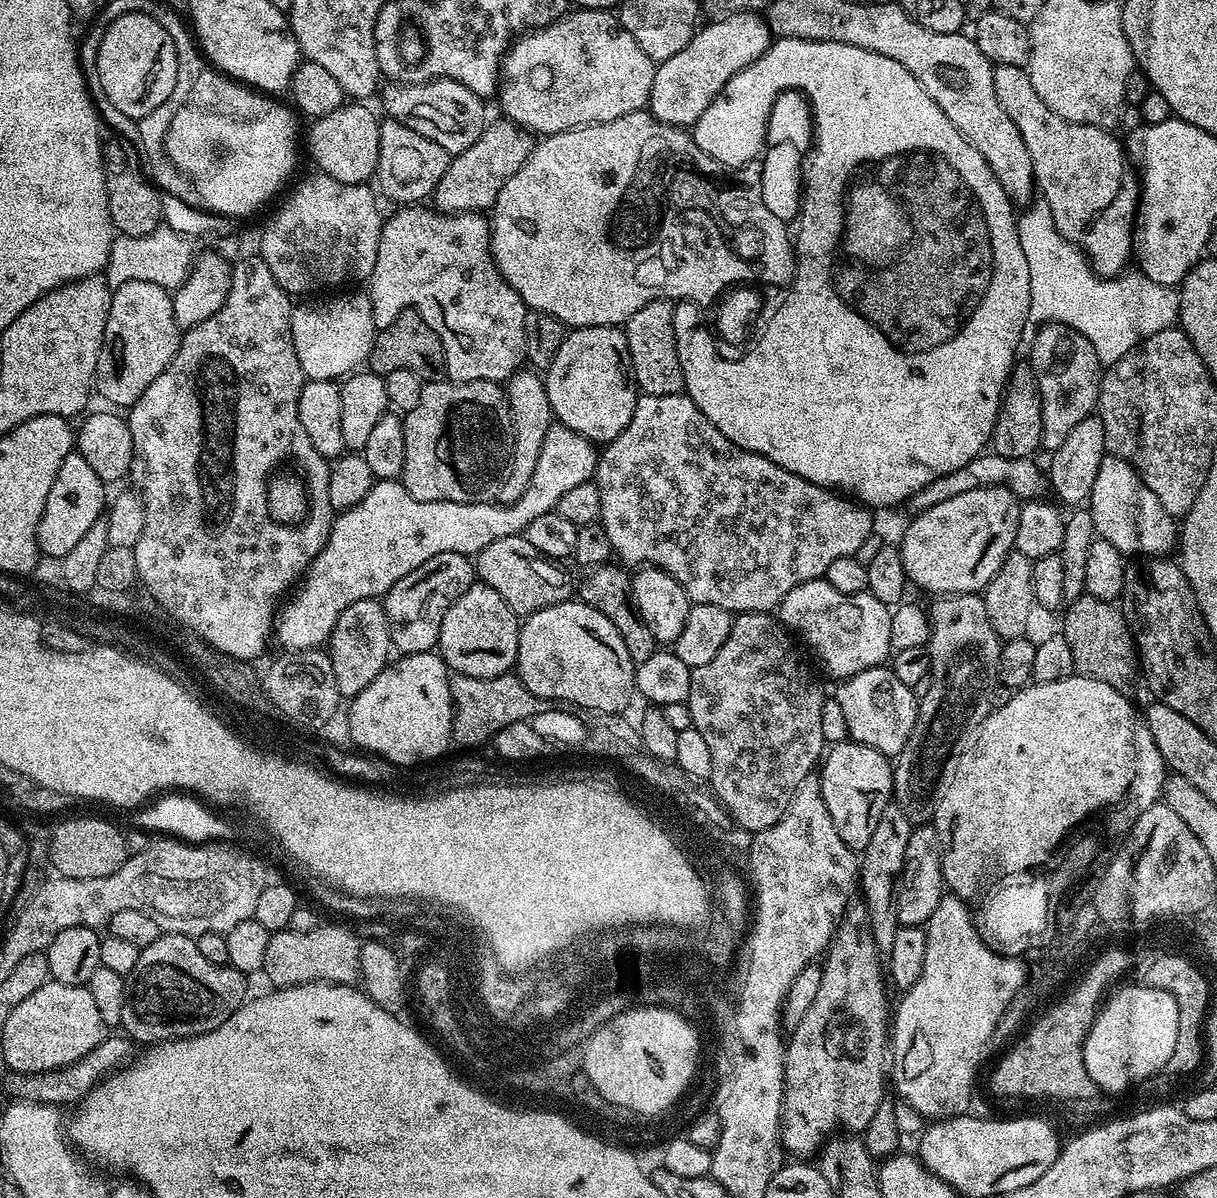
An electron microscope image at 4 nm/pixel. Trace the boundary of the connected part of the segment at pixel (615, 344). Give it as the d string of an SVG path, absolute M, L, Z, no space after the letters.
M607 324L571 329L565 335L562 346L558 346L558 354L554 354L554 362L550 362L543 377L553 417L597 446L603 446L608 441L618 438L618 434L626 430L638 399L638 389L630 379L631 371L632 359L628 353L628 343L619 327Z

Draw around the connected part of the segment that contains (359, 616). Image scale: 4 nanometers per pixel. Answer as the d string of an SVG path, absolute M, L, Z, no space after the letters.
M373 598L354 602L354 606L346 606L346 610L338 614L338 622L334 622L326 651L334 666L334 682L338 682L341 697L351 698L366 690L366 686L378 678L380 671L388 667L394 652L383 603Z

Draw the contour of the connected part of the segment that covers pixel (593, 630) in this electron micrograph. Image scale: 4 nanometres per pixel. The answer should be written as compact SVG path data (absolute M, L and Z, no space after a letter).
M576 598L538 610L521 623L514 668L519 680L526 686L529 697L549 702L565 700L568 704L589 708L597 714L623 713L623 708L631 702L632 696L634 700L636 692L636 665L630 654L626 654L626 642L622 642L622 634L614 630L614 622L610 622L606 614L598 614L598 610L581 604Z

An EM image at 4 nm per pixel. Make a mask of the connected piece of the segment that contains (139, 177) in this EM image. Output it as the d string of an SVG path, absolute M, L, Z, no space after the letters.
M121 138L111 139L105 139L102 147L106 198L113 229L122 236L150 234L162 224L162 220L160 220L161 193L150 183L149 177L142 167L142 156L138 148Z

